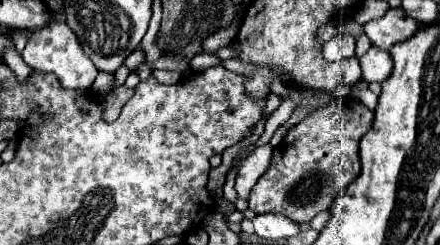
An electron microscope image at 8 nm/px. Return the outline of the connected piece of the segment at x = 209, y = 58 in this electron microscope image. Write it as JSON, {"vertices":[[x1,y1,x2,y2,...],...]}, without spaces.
{"vertices":[[201,53,196,55,190,62,192,69,197,71,203,71,207,68,221,65,221,59,217,58,215,55,209,55,206,53]]}

